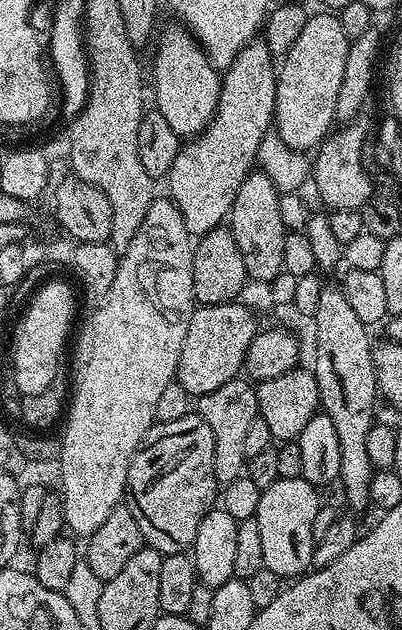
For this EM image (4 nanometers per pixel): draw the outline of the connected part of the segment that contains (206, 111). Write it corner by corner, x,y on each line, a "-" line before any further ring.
184,25
169,26
165,31
160,31
159,37
156,39
157,51
153,54
153,98
155,108
159,112
163,112
167,124
171,124
171,128
183,140
192,140
198,134
202,134
211,124
211,120
217,111
219,104
219,92
221,91
222,75
219,73
218,67
213,65
209,55
205,53
200,42
189,33

